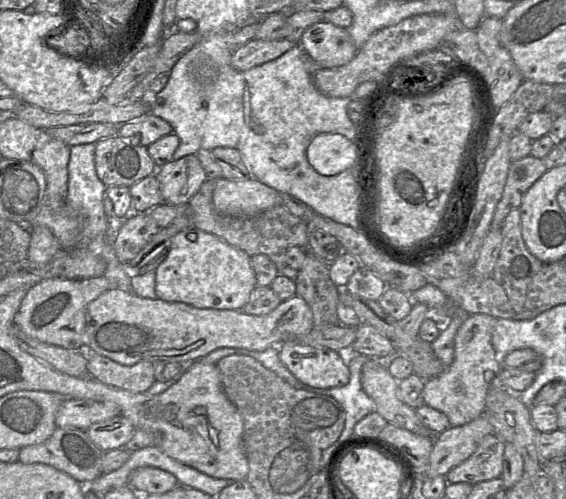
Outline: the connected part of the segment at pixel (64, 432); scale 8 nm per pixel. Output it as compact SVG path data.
M57 427L53 434L43 443L21 448L18 461L23 464L42 463L50 465L80 483L89 483L103 474L103 454L104 452L91 441L86 431L76 428Z

